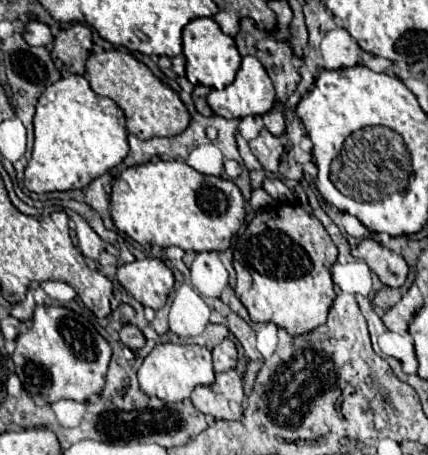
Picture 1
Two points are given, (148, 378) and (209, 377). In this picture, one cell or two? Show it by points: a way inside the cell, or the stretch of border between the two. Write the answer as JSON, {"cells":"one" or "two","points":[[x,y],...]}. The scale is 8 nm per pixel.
{"cells":"one","points":[[178,368]]}

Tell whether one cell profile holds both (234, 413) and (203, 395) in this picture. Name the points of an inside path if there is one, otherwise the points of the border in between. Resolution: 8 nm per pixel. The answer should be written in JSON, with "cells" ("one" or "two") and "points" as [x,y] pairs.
{"cells":"one","points":[[232,415]]}

